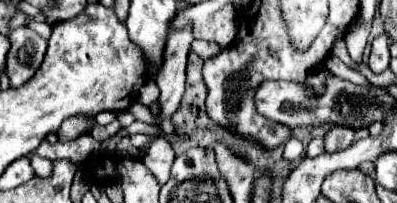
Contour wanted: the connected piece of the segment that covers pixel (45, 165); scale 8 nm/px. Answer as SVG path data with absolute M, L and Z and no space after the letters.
M34 153L30 154L29 157L36 176L46 178L51 175L53 169L53 161L39 157Z

